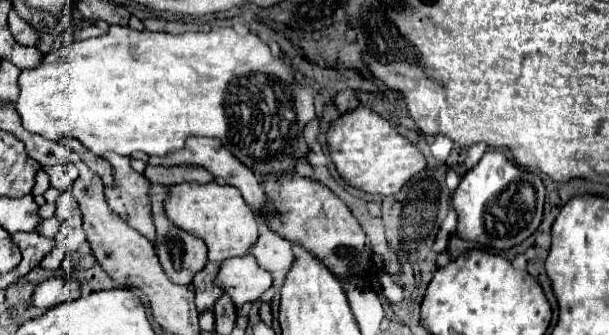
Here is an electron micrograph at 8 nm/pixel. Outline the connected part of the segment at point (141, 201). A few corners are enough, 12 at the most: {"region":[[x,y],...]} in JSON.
{"region":[[107,152],[115,188],[105,196],[131,228],[155,244],[151,182],[129,158]]}

